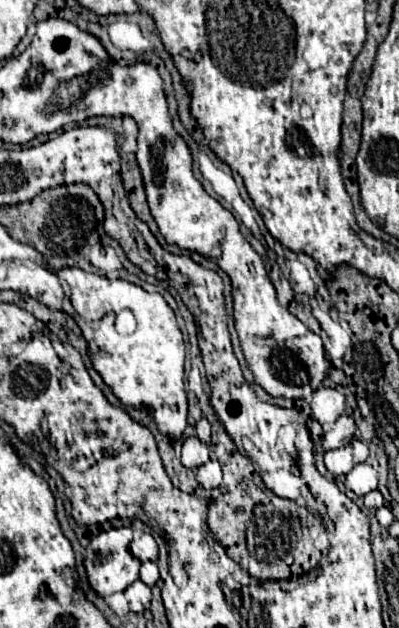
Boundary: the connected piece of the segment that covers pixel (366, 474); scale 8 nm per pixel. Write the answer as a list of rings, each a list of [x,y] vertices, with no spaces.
[[[360,463],[346,475],[344,485],[358,497],[364,497],[378,487],[378,471],[368,463]]]

